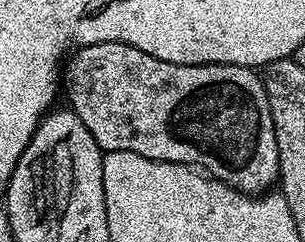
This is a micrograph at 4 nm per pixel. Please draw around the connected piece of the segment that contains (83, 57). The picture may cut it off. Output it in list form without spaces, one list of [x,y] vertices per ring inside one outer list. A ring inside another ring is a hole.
[[[102,42],[80,46],[66,59],[65,62],[65,98],[69,101],[69,109],[89,128],[89,136],[97,140],[100,150],[106,152],[137,152],[137,156],[145,156],[149,160],[158,162],[175,162],[179,166],[198,168],[202,173],[224,182],[242,194],[258,196],[270,191],[279,180],[279,157],[277,156],[277,136],[273,128],[273,116],[269,108],[267,93],[263,87],[263,79],[250,66],[234,66],[220,62],[206,62],[200,66],[189,64],[173,64],[157,60],[157,56],[149,56],[141,52],[141,48],[133,48],[127,42]]]

